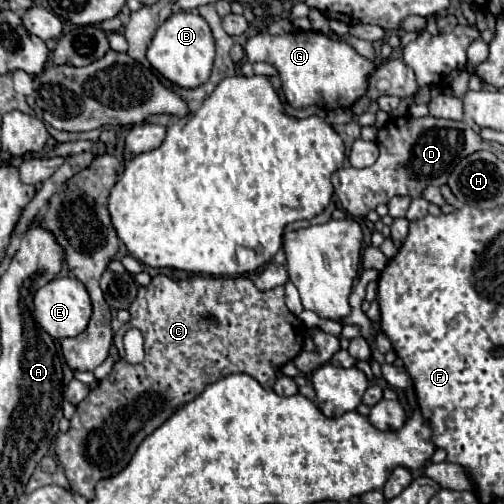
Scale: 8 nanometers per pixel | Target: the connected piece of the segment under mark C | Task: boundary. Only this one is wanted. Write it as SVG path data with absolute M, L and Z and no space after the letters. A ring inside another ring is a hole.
M153 276L147 288L139 288L137 298L133 300L129 326L141 330L145 338L145 360L141 364L127 364L123 358L123 334L125 328L115 332L115 346L119 352L119 362L113 364L113 372L99 382L95 390L77 406L71 428L67 434L57 436L55 452L59 462L65 466L65 476L73 492L83 494L87 500L93 498L95 482L107 476L121 472L137 446L157 430L165 420L169 420L177 408L195 400L207 384L217 382L227 374L245 372L253 376L265 390L271 390L277 378L277 370L293 360L303 350L307 326L285 306L283 288L259 290L251 280L231 280L231 278L211 278L211 276L193 276L187 280L173 280L169 276Z

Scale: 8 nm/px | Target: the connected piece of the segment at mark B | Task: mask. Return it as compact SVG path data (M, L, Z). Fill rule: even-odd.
M179 10L171 14L155 32L153 42L147 50L147 60L153 68L157 68L167 80L183 86L183 88L197 88L213 68L215 58L215 42L209 24L197 12Z

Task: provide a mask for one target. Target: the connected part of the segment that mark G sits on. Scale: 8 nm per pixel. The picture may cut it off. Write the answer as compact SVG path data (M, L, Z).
M293 30L289 34L273 36L269 32L259 32L253 38L249 38L245 46L245 54L249 62L269 62L279 70L279 78L283 82L283 92L287 102L293 108L305 108L305 106L321 106L325 110L335 110L335 108L351 108L367 90L367 78L373 74L375 64L361 54L355 52L355 48L347 42L335 42L329 40L327 36L319 32L303 32L303 30Z

